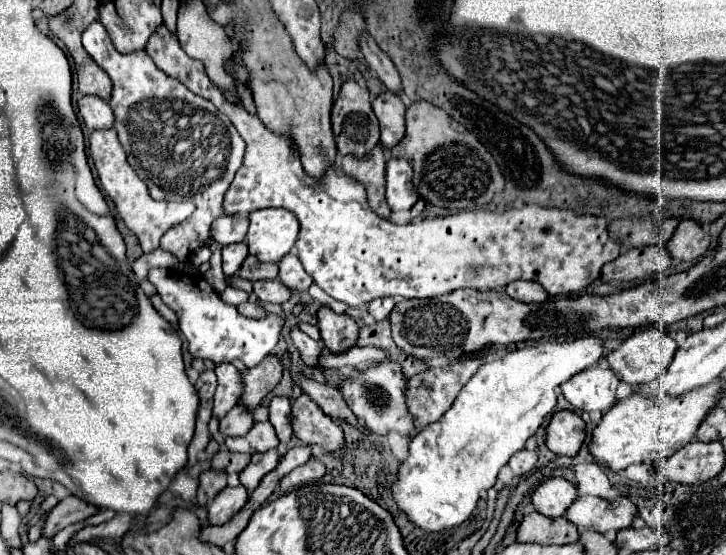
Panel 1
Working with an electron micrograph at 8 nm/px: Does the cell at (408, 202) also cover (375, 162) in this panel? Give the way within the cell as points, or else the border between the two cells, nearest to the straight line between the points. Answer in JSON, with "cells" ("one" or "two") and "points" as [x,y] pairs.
{"cells":"two","points":[[387,203],[385,198],[385,170],[388,157]]}

